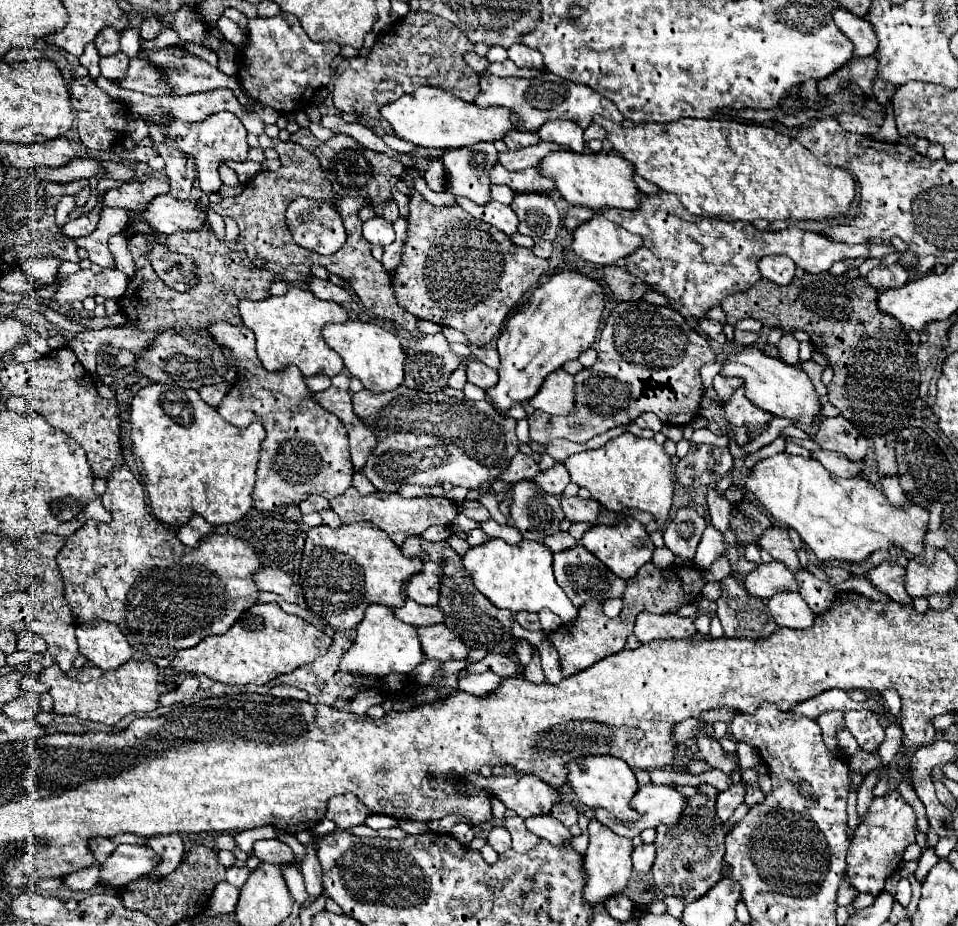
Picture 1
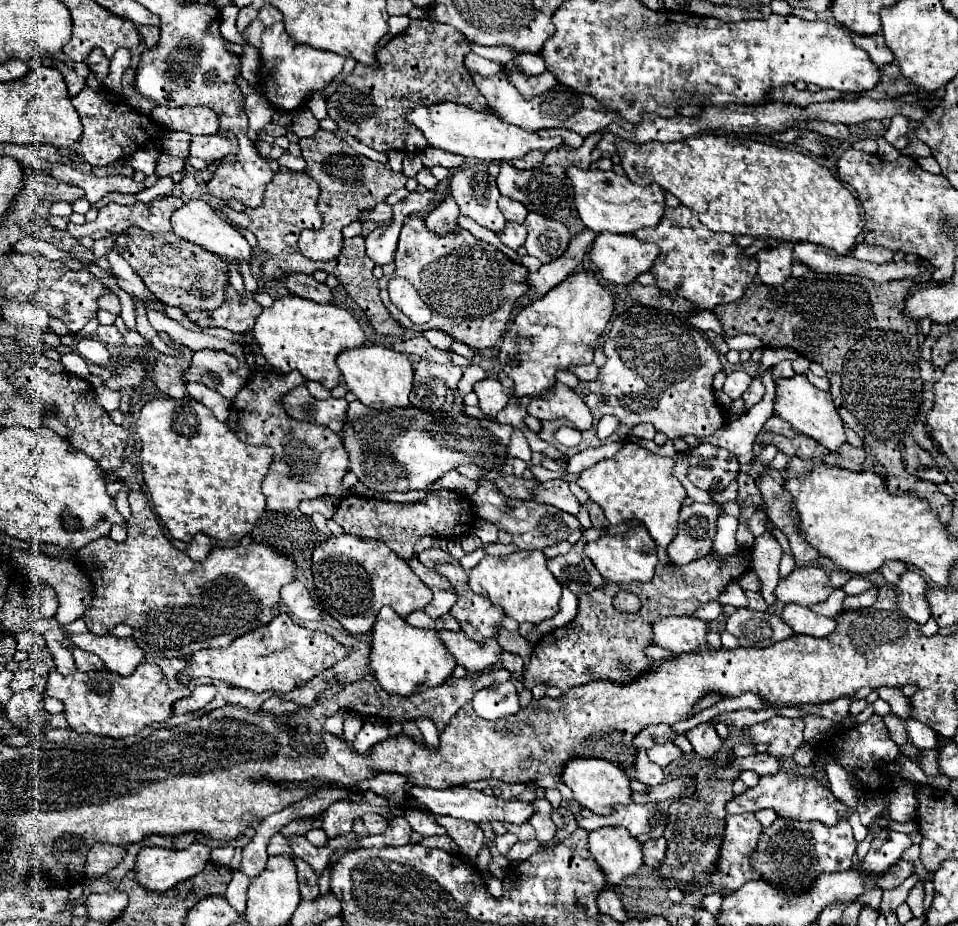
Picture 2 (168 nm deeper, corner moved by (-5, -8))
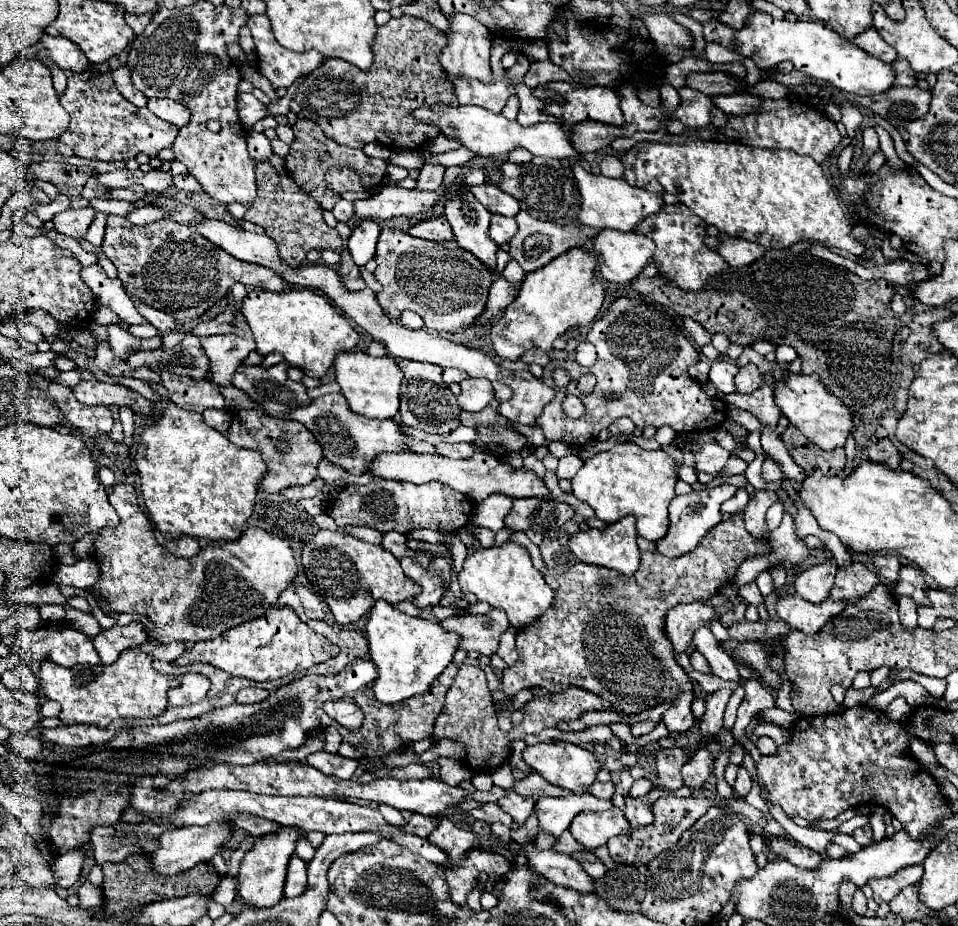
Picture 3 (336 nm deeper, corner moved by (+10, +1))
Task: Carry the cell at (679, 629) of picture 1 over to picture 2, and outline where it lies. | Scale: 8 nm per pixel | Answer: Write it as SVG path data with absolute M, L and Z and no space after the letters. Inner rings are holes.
M662 617L654 623L654 645L676 655L694 653L706 647L708 631L708 621L698 617Z

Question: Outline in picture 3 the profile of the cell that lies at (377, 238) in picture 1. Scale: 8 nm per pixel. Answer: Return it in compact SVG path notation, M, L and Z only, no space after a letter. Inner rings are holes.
M369 218L361 220L359 226L353 230L351 238L347 240L347 248L349 248L353 262L357 266L367 264L375 256L379 232L381 232L381 226L375 220L369 220Z

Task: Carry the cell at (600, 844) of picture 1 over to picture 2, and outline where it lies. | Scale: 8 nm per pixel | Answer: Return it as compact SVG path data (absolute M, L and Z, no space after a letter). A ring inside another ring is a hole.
M602 827L602 829L592 831L590 833L590 853L600 863L610 885L618 885L620 881L630 877L634 871L638 871L644 863L642 845L624 827Z

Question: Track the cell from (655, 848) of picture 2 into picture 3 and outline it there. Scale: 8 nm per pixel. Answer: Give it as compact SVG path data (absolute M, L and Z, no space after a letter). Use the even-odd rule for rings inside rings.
M653 788L649 792L649 796L643 796L643 798L631 798L627 796L627 810L625 810L625 818L629 820L631 828L641 828L641 826L647 826L653 822L653 814L649 810L651 802L655 802L659 796L663 796L663 790L657 790Z

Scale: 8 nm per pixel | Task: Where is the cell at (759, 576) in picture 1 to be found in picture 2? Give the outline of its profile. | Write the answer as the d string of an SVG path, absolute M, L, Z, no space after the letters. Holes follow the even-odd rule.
M802 567L794 569L792 575L782 579L776 587L776 597L782 603L798 603L810 607L814 603L822 603L834 591L828 573L818 567Z

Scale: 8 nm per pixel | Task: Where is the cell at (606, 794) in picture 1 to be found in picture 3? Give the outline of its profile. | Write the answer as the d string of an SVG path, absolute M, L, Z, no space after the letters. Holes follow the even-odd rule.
M541 742L541 744L533 744L533 746L527 746L523 750L523 760L535 770L539 772L547 782L555 784L555 786L561 786L573 794L585 794L587 788L597 780L597 772L601 770L601 764L599 760L595 758L593 752L585 750L585 748L579 748L571 742Z

